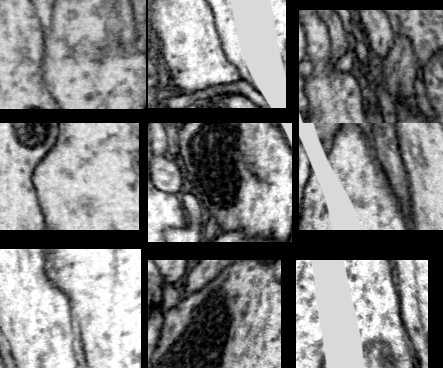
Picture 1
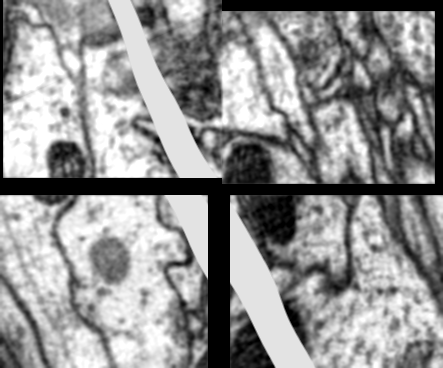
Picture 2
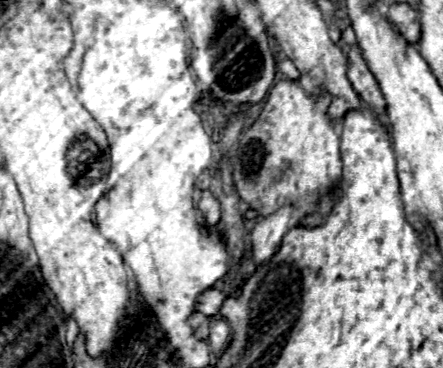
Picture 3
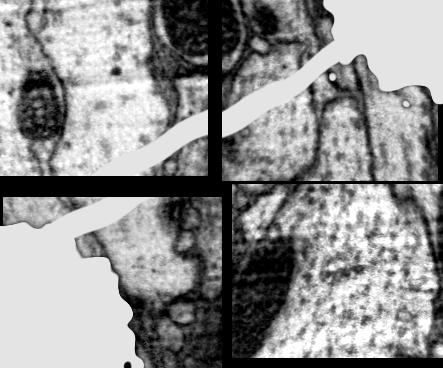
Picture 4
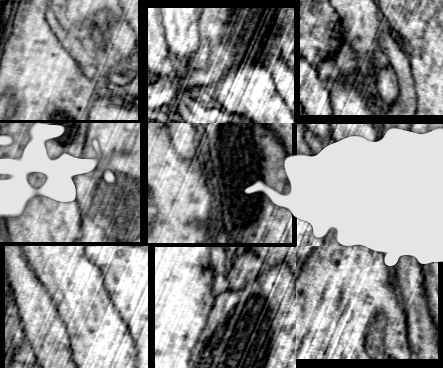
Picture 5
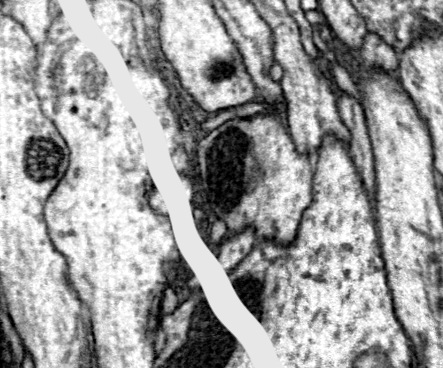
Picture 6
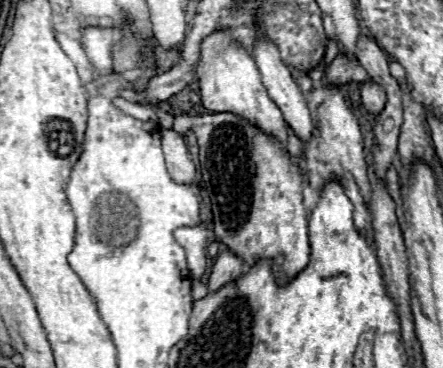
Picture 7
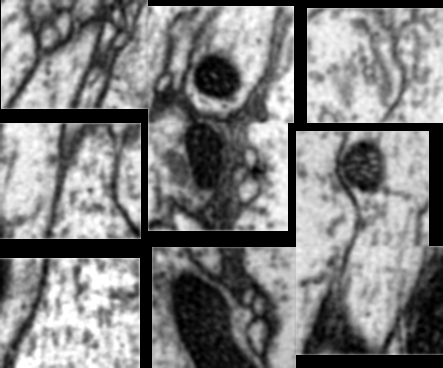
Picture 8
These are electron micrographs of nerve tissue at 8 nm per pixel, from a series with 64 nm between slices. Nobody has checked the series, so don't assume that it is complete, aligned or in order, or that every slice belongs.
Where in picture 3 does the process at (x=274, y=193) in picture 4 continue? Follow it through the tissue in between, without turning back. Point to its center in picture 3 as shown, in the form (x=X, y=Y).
(x=268, y=235)

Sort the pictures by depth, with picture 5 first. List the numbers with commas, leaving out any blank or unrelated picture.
5, 7, 2, 1, 6, 8, 3, 4

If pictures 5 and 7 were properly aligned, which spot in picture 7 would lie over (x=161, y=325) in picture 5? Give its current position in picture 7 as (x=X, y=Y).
(x=139, y=332)

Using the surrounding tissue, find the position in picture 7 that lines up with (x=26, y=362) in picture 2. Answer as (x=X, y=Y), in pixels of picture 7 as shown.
(x=18, y=321)

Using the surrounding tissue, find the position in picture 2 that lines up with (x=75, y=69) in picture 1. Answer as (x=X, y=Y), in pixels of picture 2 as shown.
(x=100, y=104)

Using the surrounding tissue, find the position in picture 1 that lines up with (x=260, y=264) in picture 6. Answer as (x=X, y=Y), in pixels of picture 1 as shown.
(x=239, y=270)

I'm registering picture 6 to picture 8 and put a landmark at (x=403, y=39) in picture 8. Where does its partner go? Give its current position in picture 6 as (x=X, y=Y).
(x=25, y=34)

